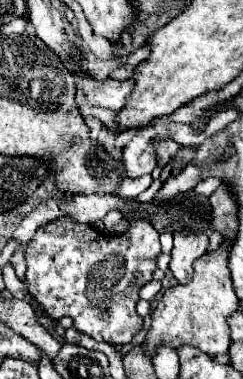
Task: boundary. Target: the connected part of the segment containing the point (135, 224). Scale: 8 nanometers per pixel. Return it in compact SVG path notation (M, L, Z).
M70 219L52 221L44 227L40 227L32 241L28 241L26 249L26 283L28 291L44 311L54 317L72 317L74 327L96 341L108 341L110 345L122 347L132 341L132 337L142 329L142 317L136 313L138 303L138 291L152 279L152 271L156 269L156 257L160 253L160 241L158 231L148 219L128 219L130 227L126 233L110 237L102 231L96 231L90 225L74 223Z

